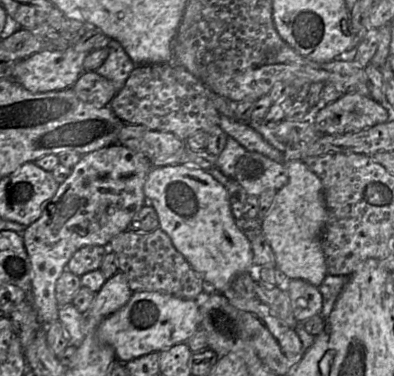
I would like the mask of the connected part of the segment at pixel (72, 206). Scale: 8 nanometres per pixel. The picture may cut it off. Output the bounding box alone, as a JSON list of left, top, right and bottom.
[22,145,156,326]

